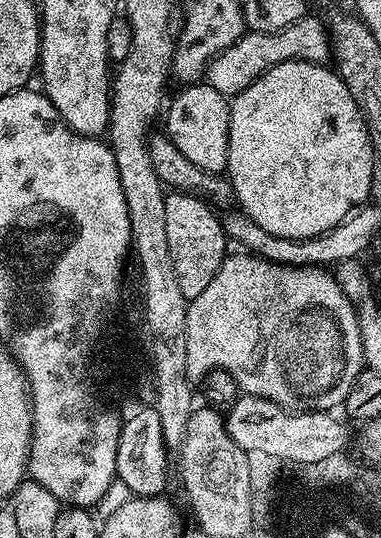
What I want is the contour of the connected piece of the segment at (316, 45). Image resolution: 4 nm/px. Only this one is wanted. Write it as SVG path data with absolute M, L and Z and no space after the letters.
M304 16L297 24L289 24L289 28L281 28L281 32L245 32L233 44L222 50L207 63L205 71L206 85L217 88L227 99L245 92L253 80L257 80L269 68L286 62L318 62L326 63L331 58L331 35L328 27L319 18Z

